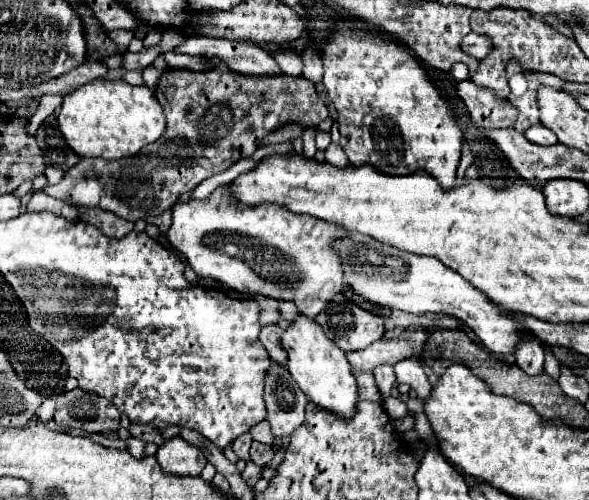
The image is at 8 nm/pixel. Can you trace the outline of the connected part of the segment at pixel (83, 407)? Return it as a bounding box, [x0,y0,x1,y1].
[55,388,121,434]

